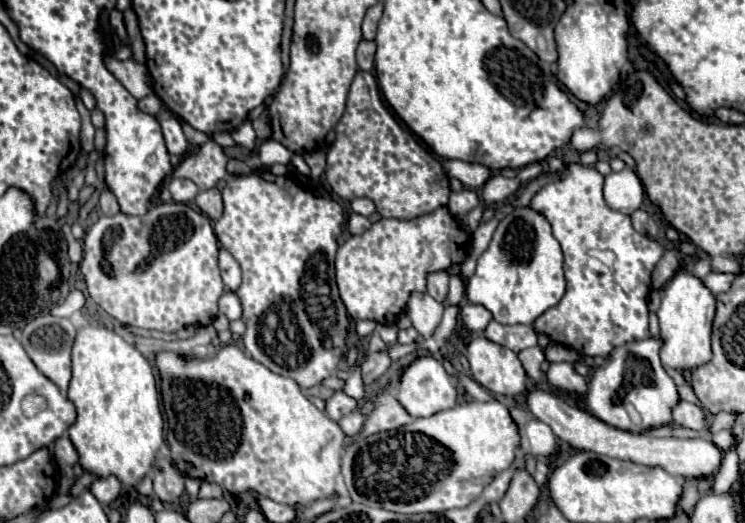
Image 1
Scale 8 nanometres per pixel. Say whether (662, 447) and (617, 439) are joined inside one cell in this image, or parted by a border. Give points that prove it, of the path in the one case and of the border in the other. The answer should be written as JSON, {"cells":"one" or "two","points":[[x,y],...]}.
{"cells":"one","points":[[640,443]]}

